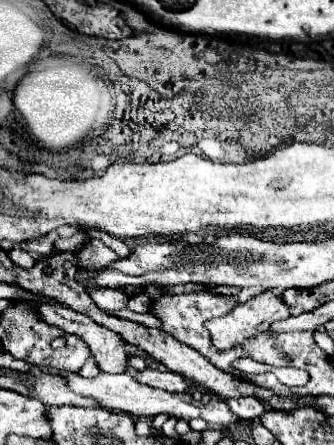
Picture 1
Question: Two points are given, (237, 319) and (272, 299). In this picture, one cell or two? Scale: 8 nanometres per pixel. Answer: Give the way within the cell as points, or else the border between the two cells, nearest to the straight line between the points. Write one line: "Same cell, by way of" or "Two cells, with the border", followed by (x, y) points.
Same cell, by way of (243, 318)

